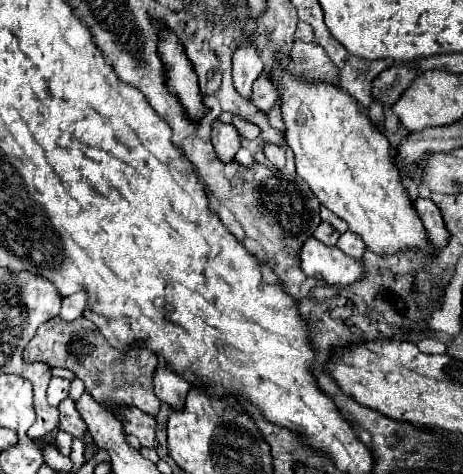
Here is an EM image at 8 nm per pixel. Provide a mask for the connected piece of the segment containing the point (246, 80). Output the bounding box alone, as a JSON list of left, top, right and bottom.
[233,43,263,99]

